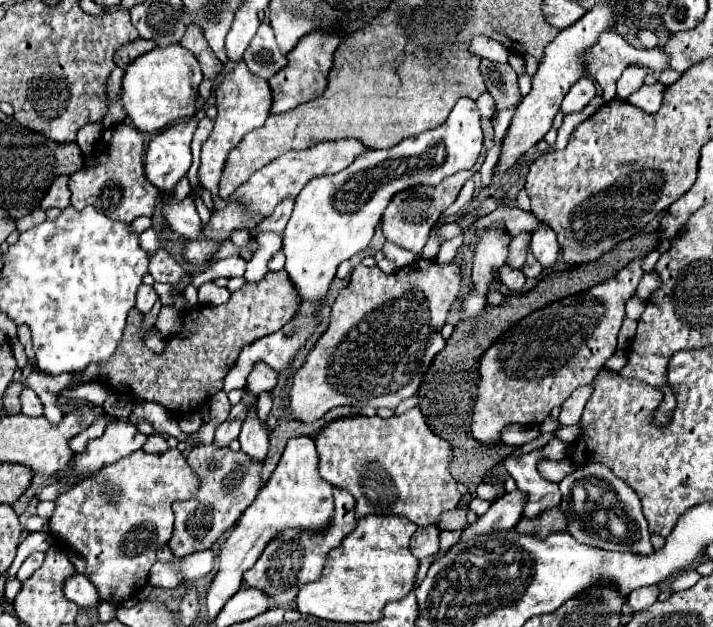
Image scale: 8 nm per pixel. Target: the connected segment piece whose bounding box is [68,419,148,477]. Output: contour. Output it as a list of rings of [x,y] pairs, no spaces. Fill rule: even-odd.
[[[118,419],[116,423],[112,423],[112,425],[106,427],[106,431],[104,431],[104,435],[102,435],[100,439],[90,441],[90,443],[88,443],[88,449],[86,449],[84,453],[74,455],[74,463],[76,463],[76,465],[74,465],[74,469],[68,473],[68,477],[74,475],[74,473],[94,473],[94,471],[100,471],[102,467],[116,463],[118,459],[126,457],[128,453],[134,453],[134,451],[142,449],[142,445],[146,443],[146,439],[148,439],[148,435],[140,433],[132,423],[126,423],[126,421]]]

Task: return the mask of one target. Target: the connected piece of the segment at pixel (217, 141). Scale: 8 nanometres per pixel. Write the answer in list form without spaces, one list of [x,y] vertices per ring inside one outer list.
[[[240,61],[234,67],[234,71],[228,73],[222,79],[222,83],[216,87],[218,115],[214,119],[214,129],[212,129],[210,137],[202,145],[202,159],[200,159],[200,171],[198,171],[198,179],[200,179],[202,187],[214,195],[214,207],[216,209],[222,209],[230,201],[230,199],[222,201],[218,197],[218,181],[222,177],[222,167],[224,167],[224,161],[226,161],[230,149],[236,147],[248,131],[264,125],[264,121],[268,119],[268,113],[270,113],[270,105],[272,105],[272,93],[270,93],[268,81],[254,77],[246,69],[244,61]]]

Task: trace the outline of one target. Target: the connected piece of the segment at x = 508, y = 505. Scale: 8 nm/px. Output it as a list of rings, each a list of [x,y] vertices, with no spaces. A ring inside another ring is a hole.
[[[520,489],[506,493],[504,497],[500,497],[498,501],[492,503],[492,507],[488,509],[486,515],[478,517],[478,521],[474,525],[470,525],[462,533],[460,539],[464,541],[464,539],[470,539],[470,537],[480,535],[480,533],[490,533],[494,529],[516,527],[516,523],[522,519],[524,505],[526,505],[526,493],[522,493]]]

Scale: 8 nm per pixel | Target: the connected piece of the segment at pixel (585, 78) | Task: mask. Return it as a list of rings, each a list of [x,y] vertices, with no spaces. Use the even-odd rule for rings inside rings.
[[[582,75],[582,77],[572,85],[572,89],[568,91],[568,95],[564,97],[562,113],[578,113],[578,111],[582,111],[582,109],[592,101],[594,95],[596,95],[594,81],[590,79],[590,75]]]

